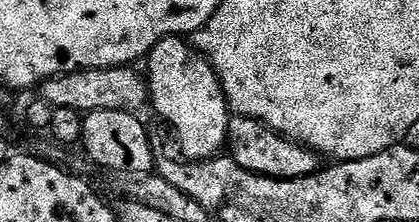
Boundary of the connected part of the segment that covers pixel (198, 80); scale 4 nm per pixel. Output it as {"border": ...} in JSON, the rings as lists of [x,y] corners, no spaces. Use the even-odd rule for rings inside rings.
{"border":[[[181,36],[165,37],[148,54],[149,104],[182,136],[187,158],[204,161],[223,152],[232,110],[226,103],[220,79],[210,62]]]}

